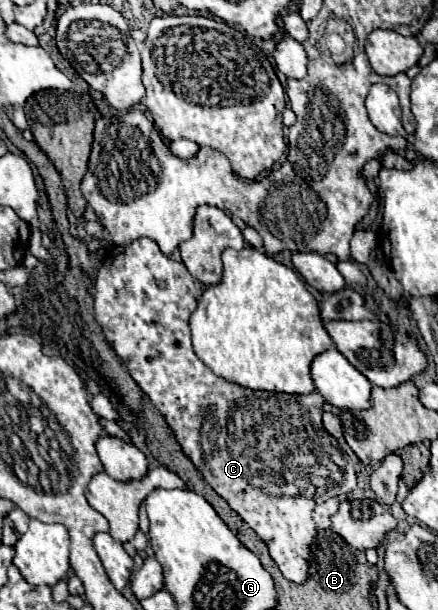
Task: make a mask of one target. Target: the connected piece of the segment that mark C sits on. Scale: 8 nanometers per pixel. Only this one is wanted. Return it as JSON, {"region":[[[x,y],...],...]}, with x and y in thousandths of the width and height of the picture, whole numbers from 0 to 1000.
{"region":[[[315,390],[292,403],[256,403],[228,436],[215,470],[217,523],[233,534],[242,557],[283,590],[315,633],[379,685],[438,761],[607,889],[639,938],[658,951],[694,957],[703,948],[708,895],[721,882],[712,852],[717,833],[749,816],[813,803],[813,777],[795,744],[776,738],[767,718],[735,698],[740,652],[726,643],[680,649],[566,639],[489,616],[438,574],[429,521],[452,495],[443,456],[416,430],[374,420],[342,390]]]}

